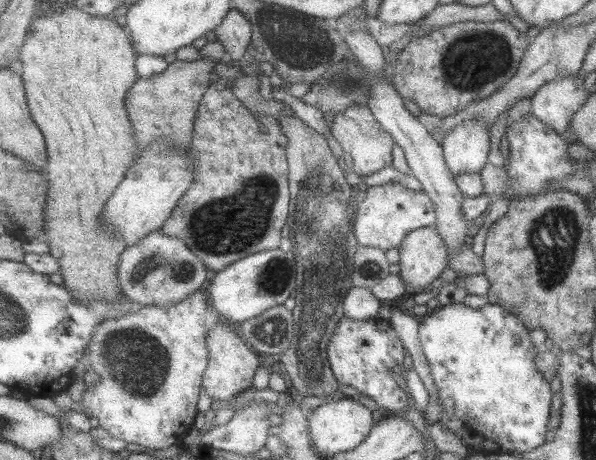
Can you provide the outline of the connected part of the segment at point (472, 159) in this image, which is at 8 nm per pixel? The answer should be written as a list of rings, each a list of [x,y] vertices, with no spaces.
[[[462,121],[462,123],[440,141],[442,157],[448,173],[453,177],[458,173],[480,172],[487,164],[490,139],[489,129],[482,121]]]

